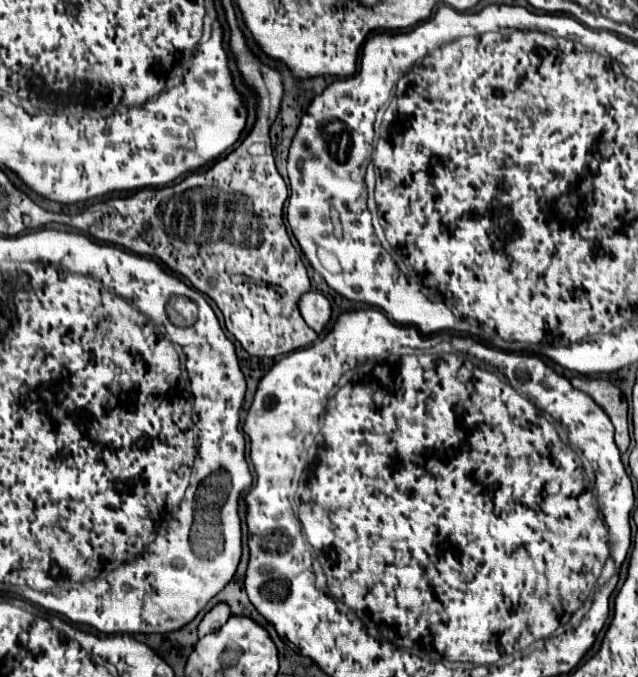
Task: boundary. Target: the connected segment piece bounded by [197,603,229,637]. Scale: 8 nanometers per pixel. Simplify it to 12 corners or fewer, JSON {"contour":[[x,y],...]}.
{"contour":[[225,603],[215,605],[199,623],[199,637],[217,631],[229,619]]}

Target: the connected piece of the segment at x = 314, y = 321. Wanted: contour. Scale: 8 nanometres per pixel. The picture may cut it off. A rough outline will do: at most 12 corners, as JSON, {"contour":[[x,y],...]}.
{"contour":[[307,291],[297,307],[313,331],[329,323],[325,295]]}

